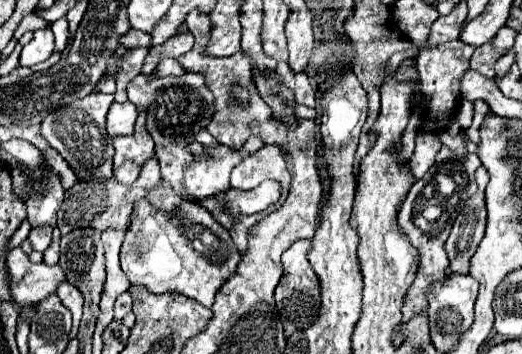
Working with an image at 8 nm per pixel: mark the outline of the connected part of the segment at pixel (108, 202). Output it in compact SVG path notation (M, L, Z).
M151 158L145 162L137 182L133 186L121 186L117 180L89 180L89 182L77 182L73 188L65 192L65 200L59 208L59 230L61 234L67 234L75 228L95 228L95 230L105 230L105 228L117 228L117 230L127 230L131 222L131 212L135 208L135 202L145 198L155 186L161 182L159 174L159 162L157 158Z

